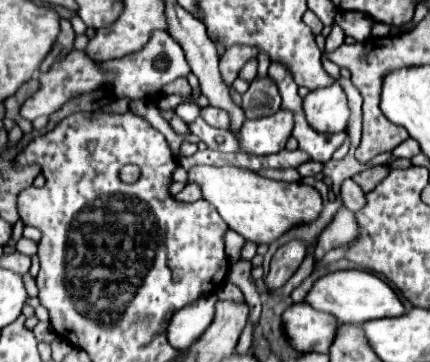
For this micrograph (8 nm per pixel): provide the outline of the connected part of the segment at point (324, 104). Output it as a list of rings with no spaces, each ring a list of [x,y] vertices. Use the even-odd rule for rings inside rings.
[[[338,82],[308,92],[304,98],[306,120],[320,132],[342,132],[350,120],[350,108],[344,90]]]

